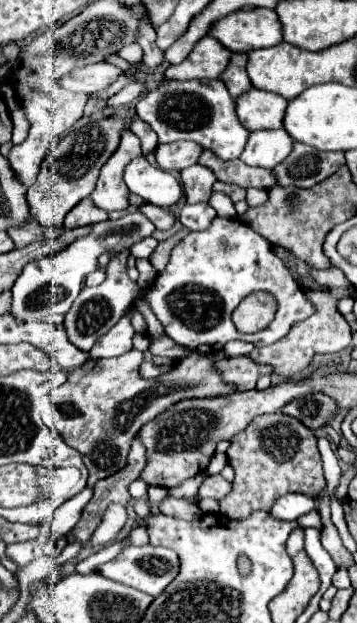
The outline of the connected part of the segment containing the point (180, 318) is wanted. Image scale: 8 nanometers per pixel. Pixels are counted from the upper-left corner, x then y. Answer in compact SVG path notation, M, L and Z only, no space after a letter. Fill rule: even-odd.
M215 216L207 230L191 232L175 246L167 268L157 274L143 298L165 326L169 338L183 348L205 354L223 350L229 340L253 342L257 348L269 346L283 338L295 322L315 312L313 304L307 302L303 290L291 278L291 272L285 272L285 264L273 254L271 244L247 224L221 216ZM255 290L267 290L279 302L277 318L263 332L241 334L231 320L231 312Z

